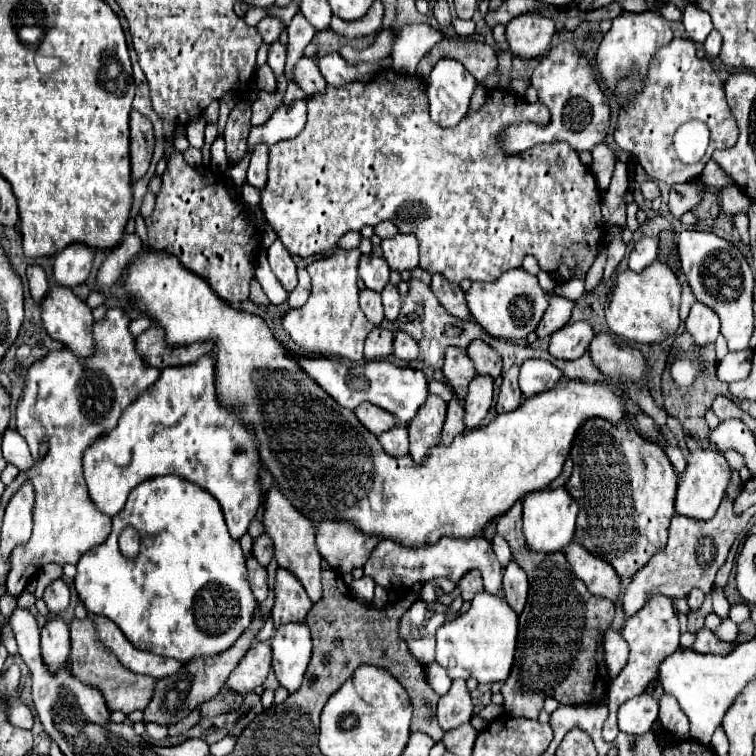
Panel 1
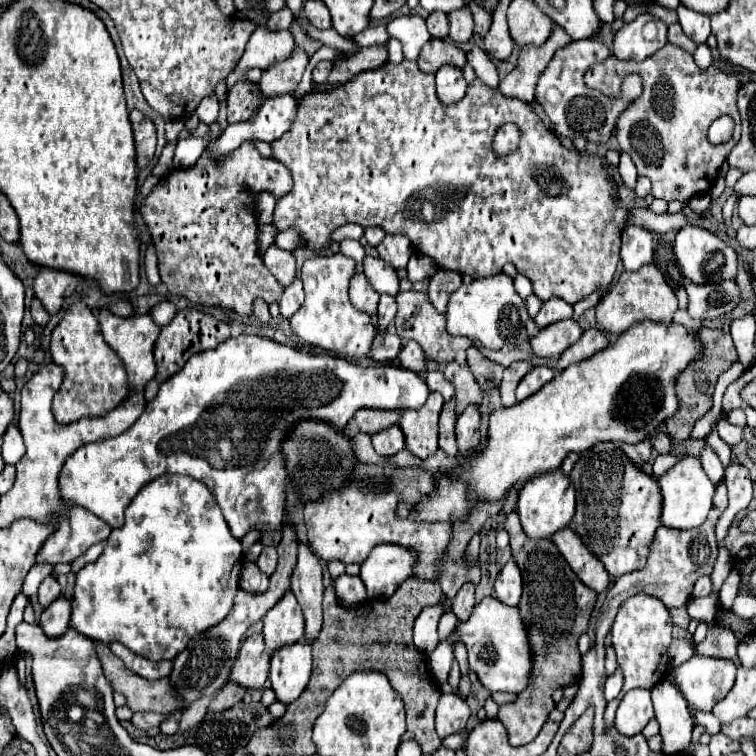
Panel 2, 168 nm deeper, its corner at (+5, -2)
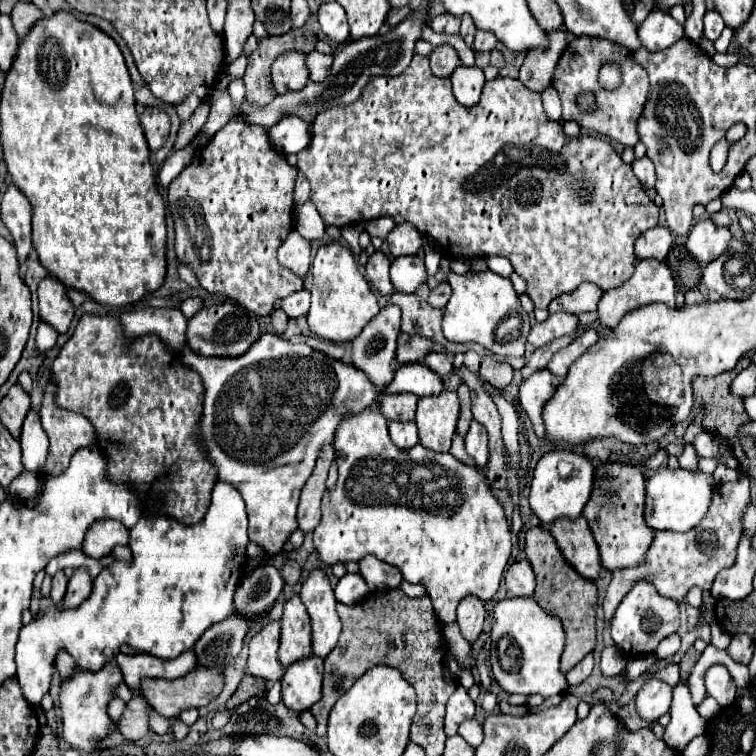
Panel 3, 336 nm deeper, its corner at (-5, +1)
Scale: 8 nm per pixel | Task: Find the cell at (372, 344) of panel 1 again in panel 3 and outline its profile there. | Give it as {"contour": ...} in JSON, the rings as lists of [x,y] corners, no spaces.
{"contour":[[[400,333],[398,337],[398,351],[396,351],[396,359],[400,365],[408,365],[408,363],[422,363],[424,355],[434,351],[434,343],[430,339],[424,339],[420,335],[408,335],[408,333]]]}

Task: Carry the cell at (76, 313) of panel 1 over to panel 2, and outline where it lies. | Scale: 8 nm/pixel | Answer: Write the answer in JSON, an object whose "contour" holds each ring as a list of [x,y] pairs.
{"contour":[[[76,302],[64,312],[62,320],[52,332],[50,354],[52,360],[64,368],[64,382],[52,402],[52,414],[56,422],[70,424],[84,416],[104,416],[116,408],[122,398],[126,398],[128,382],[124,364],[104,342],[98,318],[84,302]]]}

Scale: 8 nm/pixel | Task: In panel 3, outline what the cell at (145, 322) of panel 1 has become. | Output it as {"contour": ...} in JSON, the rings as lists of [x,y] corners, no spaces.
{"contour":[[[188,297],[188,299],[182,303],[180,311],[186,315],[186,319],[190,319],[192,315],[196,315],[196,311],[200,311],[200,307],[204,307],[204,301],[202,301],[200,297]]]}

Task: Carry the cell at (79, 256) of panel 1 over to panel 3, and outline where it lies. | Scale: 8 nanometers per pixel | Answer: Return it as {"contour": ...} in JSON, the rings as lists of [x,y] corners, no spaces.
{"contour":[[[46,277],[38,285],[38,303],[40,303],[40,319],[54,327],[58,333],[66,333],[70,329],[74,307],[66,297],[64,285],[54,279]]]}

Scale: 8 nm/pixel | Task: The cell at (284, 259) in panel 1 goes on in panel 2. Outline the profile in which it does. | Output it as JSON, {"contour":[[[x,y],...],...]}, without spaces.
{"contour":[[[270,246],[264,252],[264,264],[282,286],[290,286],[290,282],[296,278],[294,254],[288,250],[280,250],[278,246]]]}

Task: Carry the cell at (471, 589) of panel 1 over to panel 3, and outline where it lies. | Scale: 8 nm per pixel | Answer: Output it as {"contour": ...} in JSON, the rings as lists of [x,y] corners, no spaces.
{"contour":[[[466,597],[458,605],[458,625],[460,633],[468,643],[474,643],[478,635],[482,633],[482,625],[486,619],[486,609],[484,603],[476,597]]]}

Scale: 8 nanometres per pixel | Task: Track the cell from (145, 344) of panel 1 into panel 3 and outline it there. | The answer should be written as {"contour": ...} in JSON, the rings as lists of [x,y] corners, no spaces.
{"contour":[[[230,301],[222,305],[204,307],[202,311],[198,311],[188,321],[188,333],[186,333],[188,345],[192,347],[194,353],[212,355],[212,357],[240,357],[252,347],[252,343],[258,337],[260,337],[260,327],[256,315]]]}

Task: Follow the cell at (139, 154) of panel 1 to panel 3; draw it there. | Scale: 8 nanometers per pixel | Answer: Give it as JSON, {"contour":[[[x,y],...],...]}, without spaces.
{"contour":[[[148,107],[140,115],[140,123],[146,133],[146,141],[148,141],[150,151],[160,149],[166,143],[166,137],[170,133],[170,117],[158,107]]]}

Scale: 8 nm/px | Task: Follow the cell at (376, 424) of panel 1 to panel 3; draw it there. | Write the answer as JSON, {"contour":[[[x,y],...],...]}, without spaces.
{"contour":[[[384,395],[378,409],[388,421],[412,421],[416,417],[416,403],[416,395]]]}

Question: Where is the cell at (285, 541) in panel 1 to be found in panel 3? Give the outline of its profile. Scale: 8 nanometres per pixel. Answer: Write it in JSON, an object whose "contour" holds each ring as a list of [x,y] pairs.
{"contour":[[[316,569],[302,583],[300,599],[312,619],[312,653],[326,659],[338,643],[340,617],[336,613],[336,599],[324,569]]]}

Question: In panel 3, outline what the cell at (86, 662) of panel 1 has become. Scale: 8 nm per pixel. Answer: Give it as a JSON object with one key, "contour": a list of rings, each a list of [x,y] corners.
{"contour":[[[196,667],[182,679],[144,679],[142,693],[160,715],[180,715],[190,707],[204,707],[224,687],[224,671]]]}

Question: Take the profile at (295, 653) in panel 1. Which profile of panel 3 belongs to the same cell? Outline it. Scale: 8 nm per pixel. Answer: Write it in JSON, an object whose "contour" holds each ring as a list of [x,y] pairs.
{"contour":[[[316,655],[288,667],[282,677],[282,703],[296,711],[308,711],[322,697],[324,661]]]}

